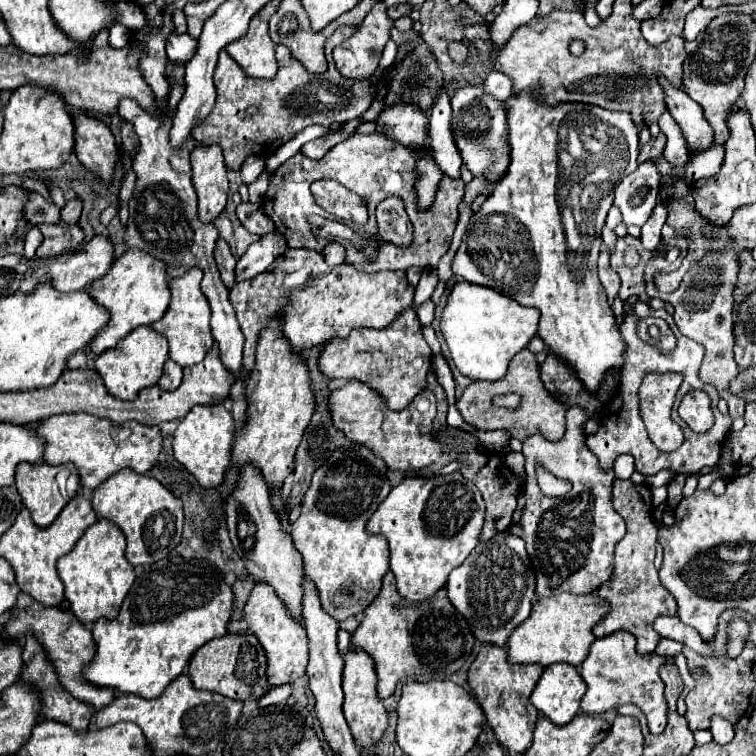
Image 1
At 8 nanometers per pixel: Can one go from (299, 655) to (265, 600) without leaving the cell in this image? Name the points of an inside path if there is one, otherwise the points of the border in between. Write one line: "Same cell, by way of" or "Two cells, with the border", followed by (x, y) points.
Same cell, by way of (299, 646)

